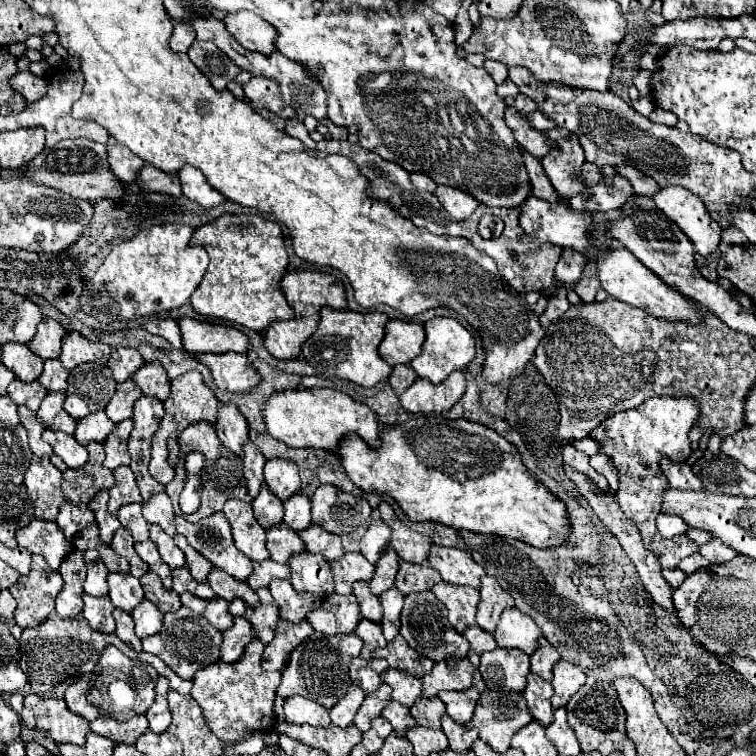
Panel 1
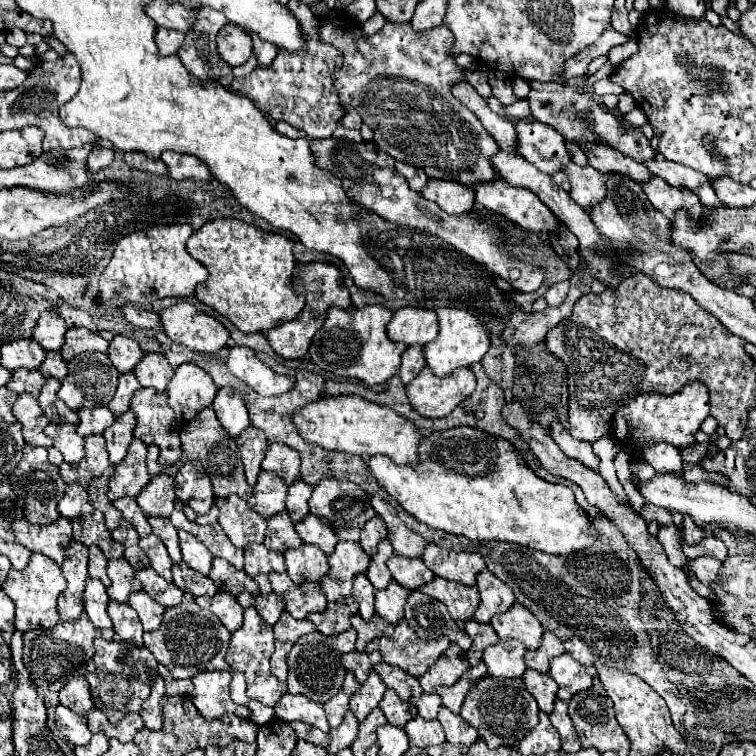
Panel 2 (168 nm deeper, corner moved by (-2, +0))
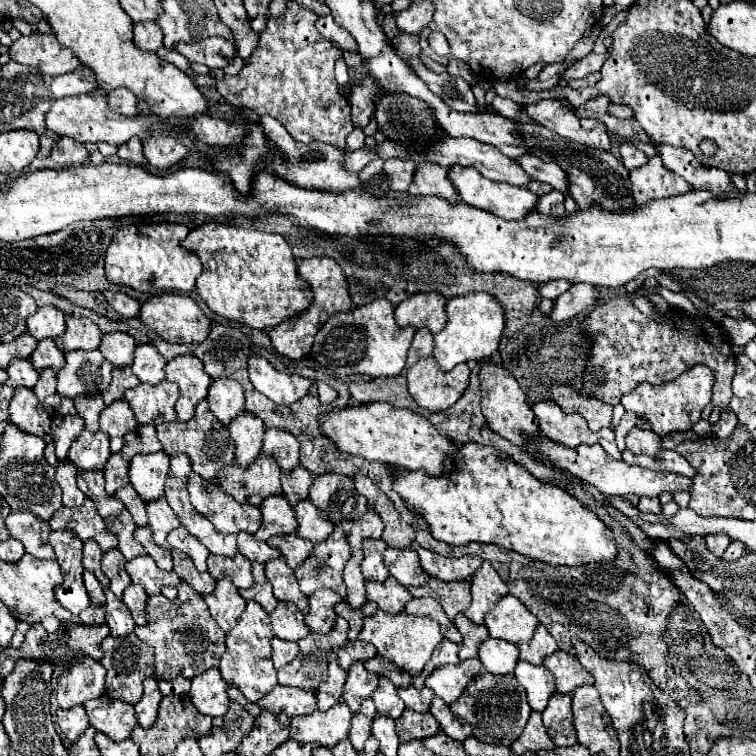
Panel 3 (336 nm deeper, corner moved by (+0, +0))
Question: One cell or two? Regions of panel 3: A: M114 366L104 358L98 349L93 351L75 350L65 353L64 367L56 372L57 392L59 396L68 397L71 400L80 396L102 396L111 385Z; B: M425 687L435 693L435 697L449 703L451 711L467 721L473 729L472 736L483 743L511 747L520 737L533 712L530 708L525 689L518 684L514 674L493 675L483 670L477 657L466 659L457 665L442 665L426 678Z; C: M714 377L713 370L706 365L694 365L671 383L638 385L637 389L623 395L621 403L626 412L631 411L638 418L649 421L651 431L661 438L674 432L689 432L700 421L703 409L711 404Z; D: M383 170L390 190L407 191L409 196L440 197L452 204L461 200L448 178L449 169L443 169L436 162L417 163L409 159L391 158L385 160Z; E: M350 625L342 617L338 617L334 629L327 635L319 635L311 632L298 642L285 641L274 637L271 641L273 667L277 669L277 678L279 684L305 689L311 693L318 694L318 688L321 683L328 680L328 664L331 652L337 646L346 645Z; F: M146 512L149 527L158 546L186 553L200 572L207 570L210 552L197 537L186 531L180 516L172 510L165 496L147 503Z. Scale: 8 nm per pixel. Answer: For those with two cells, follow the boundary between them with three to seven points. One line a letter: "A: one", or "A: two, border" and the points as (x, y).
A: one
B: two, border (482, 669), (465, 686), (459, 697), (449, 704)
C: one
D: two, border (419, 163), (413, 172), (413, 180), (407, 191)
E: two, border (297, 642), (298, 651), (294, 658), (277, 670)
F: two, border (183, 526), (175, 528), (168, 535), (171, 549)

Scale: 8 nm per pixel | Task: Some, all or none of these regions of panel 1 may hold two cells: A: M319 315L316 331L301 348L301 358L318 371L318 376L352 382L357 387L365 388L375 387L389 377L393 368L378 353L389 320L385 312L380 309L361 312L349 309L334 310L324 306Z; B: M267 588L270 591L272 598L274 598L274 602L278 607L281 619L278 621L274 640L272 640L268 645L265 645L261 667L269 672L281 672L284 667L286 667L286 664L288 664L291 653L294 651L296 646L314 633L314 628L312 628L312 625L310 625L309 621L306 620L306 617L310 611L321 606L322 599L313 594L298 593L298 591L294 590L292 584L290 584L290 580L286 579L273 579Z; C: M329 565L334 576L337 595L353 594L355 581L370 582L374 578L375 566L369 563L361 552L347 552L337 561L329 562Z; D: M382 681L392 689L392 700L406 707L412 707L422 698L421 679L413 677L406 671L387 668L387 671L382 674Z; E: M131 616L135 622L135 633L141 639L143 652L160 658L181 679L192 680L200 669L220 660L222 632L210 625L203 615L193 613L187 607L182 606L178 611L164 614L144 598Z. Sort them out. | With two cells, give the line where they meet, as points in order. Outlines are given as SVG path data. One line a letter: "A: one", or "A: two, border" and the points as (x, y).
A: one
B: two, border (281, 619), (289, 620), (296, 624), (305, 620)
C: one
D: one
E: two, border (165, 614), (162, 618), (161, 629), (157, 633), (141, 639)

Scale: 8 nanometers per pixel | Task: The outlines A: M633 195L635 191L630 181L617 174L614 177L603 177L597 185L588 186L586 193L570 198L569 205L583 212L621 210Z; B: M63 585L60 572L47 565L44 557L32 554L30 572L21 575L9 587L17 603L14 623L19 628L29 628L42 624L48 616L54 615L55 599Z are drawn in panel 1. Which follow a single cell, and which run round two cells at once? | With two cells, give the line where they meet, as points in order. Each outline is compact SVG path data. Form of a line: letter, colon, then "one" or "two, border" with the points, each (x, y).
A: one
B: one

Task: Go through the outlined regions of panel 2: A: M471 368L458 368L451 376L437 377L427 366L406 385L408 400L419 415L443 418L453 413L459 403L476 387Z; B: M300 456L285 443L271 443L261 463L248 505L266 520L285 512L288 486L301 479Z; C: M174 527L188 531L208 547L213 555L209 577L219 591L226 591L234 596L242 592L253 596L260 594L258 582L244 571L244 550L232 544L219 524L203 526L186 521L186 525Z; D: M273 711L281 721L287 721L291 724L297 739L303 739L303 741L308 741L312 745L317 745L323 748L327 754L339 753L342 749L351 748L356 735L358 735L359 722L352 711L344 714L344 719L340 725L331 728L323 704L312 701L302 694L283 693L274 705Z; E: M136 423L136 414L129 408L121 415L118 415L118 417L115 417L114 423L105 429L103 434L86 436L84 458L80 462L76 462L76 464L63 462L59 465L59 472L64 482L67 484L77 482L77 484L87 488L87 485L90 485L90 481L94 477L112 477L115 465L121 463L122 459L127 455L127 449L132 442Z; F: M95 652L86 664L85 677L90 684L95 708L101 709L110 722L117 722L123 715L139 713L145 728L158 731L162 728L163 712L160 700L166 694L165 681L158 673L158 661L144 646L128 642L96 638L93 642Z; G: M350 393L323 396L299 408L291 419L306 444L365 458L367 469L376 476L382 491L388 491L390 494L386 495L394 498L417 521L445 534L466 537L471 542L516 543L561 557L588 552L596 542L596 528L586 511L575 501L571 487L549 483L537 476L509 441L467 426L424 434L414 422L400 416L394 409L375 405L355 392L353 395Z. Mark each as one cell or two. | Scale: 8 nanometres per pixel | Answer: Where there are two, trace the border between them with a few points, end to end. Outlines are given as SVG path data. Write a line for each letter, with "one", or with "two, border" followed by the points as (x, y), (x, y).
A: one
B: two, border (261, 470), (272, 470), (288, 485)
C: two, border (213, 558), (221, 557), (234, 567), (243, 570)
D: two, border (290, 723), (294, 720), (299, 720), (312, 724), (324, 732), (331, 728)
E: two, border (103, 434), (108, 459), (114, 466)
F: two, border (158, 675), (152, 682), (148, 696), (143, 701), (139, 712)
G: two, border (424, 434), (417, 448), (415, 465), (398, 464), (382, 454), (366, 459)

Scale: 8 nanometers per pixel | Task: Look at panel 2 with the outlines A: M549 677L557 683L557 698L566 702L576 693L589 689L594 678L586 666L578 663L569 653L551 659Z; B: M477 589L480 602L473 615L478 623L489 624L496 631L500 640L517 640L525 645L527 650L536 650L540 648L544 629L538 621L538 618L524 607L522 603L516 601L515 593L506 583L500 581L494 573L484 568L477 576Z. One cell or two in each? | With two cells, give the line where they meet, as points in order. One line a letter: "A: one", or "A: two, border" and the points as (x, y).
A: one
B: two, border (516, 601), (504, 612), (498, 612), (494, 615), (489, 620), (489, 624)

